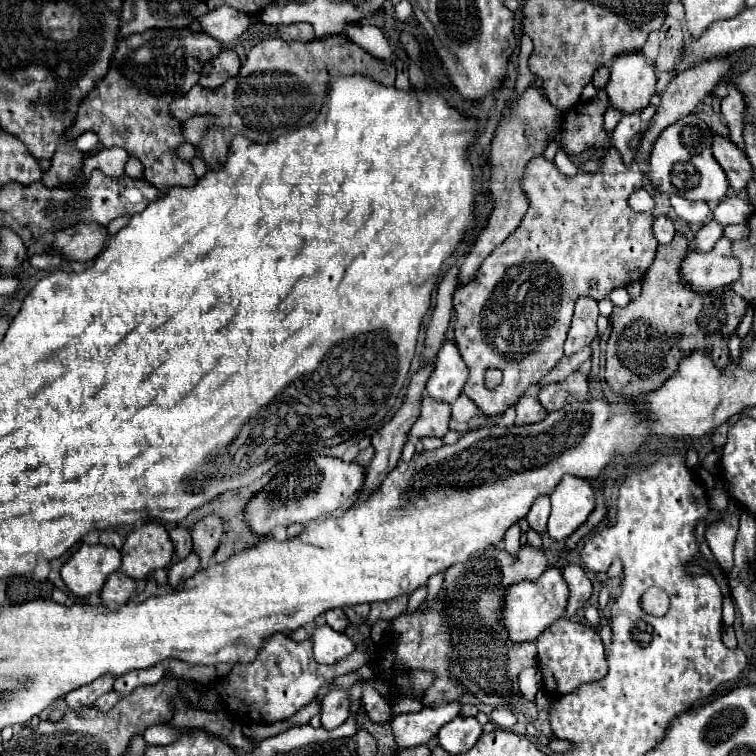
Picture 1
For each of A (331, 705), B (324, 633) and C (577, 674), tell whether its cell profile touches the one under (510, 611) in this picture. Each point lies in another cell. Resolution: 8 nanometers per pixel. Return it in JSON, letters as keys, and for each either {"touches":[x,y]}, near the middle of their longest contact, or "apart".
{"A":"apart","B":"apart","C":{"touches":[548,626]}}

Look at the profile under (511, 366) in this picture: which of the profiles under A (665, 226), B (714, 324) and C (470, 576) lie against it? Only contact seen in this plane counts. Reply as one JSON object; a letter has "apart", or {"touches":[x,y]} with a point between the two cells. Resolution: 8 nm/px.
{"A":{"touches":[653,232]},"B":{"touches":[651,263]},"C":"apart"}

